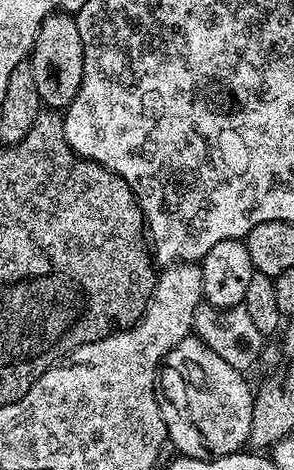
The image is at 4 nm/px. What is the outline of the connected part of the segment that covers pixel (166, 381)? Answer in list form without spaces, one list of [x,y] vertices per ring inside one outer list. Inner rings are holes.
[[[220,355],[202,361],[210,373],[198,373],[198,381],[174,381],[166,375],[160,381],[162,418],[166,435],[173,446],[178,441],[226,441],[218,449],[239,452],[250,440],[254,393],[245,381],[243,370],[232,367]]]

